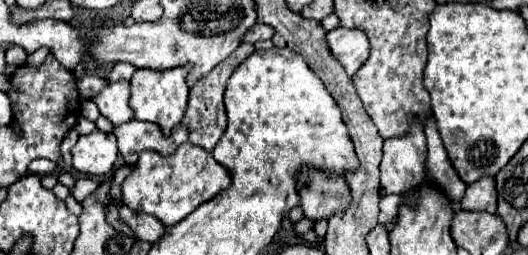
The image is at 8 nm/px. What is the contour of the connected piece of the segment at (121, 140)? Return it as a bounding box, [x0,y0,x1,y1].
[114,119,188,163]

